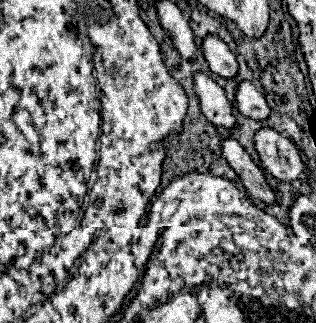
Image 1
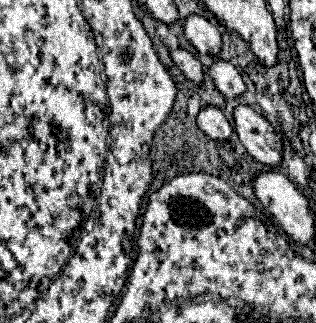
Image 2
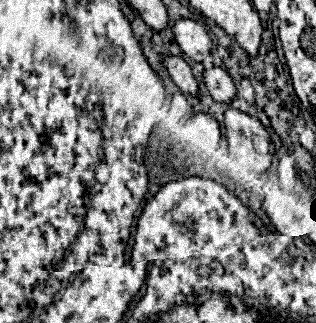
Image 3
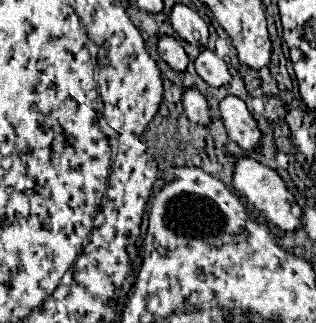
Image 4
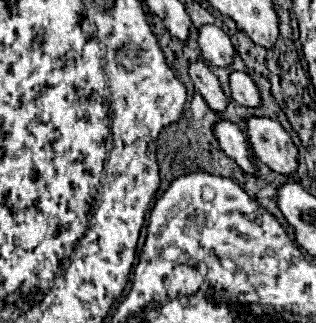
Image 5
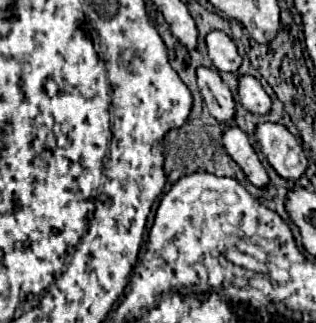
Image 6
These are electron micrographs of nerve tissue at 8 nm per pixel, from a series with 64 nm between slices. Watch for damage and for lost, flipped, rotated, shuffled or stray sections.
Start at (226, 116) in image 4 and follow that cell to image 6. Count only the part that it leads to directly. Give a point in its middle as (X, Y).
(284, 152)

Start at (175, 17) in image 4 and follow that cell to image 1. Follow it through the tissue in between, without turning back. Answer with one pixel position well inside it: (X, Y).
(222, 63)

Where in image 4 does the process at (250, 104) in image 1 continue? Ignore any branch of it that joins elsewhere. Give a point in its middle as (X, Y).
(212, 69)

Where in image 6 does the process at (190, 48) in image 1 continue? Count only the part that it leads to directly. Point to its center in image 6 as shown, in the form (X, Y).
(182, 25)

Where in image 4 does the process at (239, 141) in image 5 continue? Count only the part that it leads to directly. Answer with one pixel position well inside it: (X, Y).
(196, 107)

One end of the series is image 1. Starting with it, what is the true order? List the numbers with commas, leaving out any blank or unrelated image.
1, 6, 5, 3, 2, 4

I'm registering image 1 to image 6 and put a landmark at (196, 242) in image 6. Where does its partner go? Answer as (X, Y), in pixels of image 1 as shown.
(207, 242)

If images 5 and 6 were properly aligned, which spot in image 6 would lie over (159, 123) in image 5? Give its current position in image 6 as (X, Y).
(159, 123)

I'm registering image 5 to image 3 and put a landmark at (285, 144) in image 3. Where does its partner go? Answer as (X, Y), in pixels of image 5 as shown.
(302, 145)

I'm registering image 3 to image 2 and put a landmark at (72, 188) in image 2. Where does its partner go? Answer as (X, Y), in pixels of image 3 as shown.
(64, 192)

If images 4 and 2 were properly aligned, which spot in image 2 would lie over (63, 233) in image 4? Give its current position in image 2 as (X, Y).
(56, 229)

